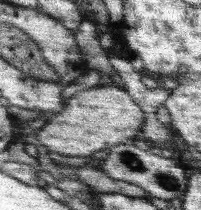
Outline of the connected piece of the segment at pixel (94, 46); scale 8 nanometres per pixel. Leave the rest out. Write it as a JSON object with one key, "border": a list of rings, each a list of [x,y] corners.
{"border":[[[85,16],[76,32],[73,33],[75,33],[75,40],[79,44],[81,56],[90,69],[110,74],[116,73],[109,62],[107,51],[101,47],[99,32],[93,20]]]}

